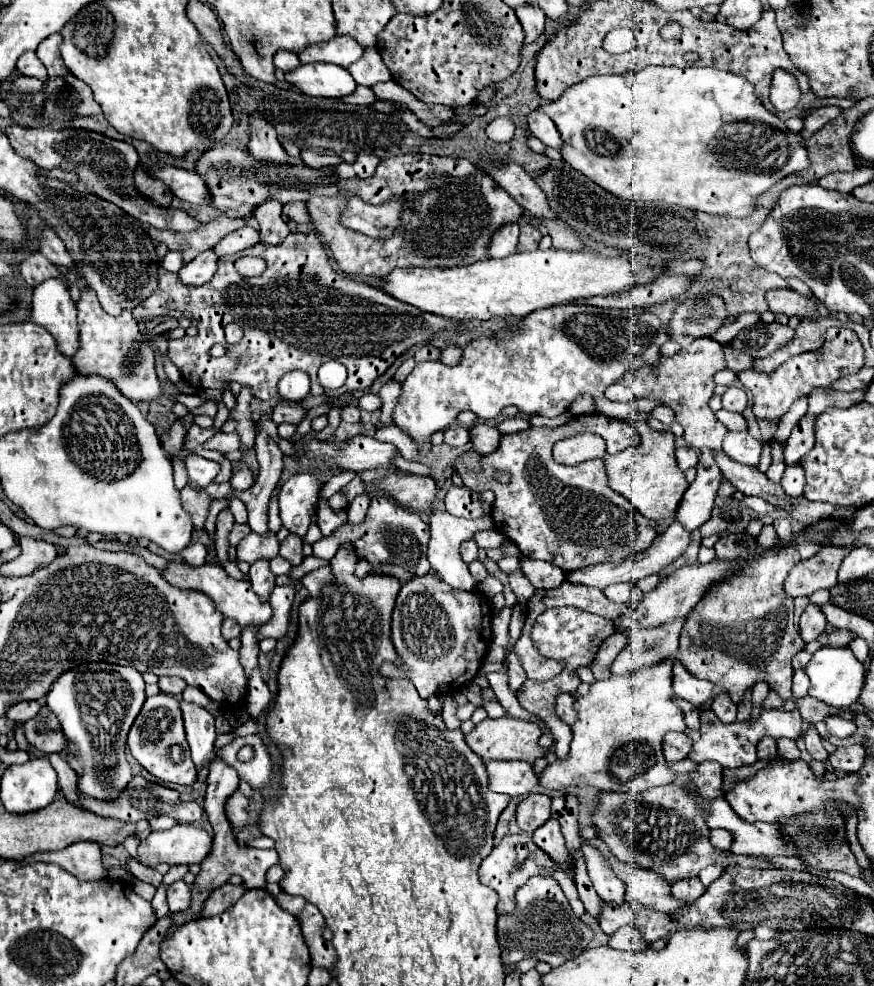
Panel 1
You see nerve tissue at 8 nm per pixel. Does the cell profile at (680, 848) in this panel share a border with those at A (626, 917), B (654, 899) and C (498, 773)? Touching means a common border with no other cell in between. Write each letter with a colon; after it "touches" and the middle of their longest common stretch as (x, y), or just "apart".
A: apart
B: touches (645, 868)
C: apart

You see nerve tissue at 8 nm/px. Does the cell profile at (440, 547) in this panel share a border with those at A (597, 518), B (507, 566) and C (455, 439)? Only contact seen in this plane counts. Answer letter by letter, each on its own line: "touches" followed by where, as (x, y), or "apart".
A: touches (492, 520)
B: apart
C: apart

